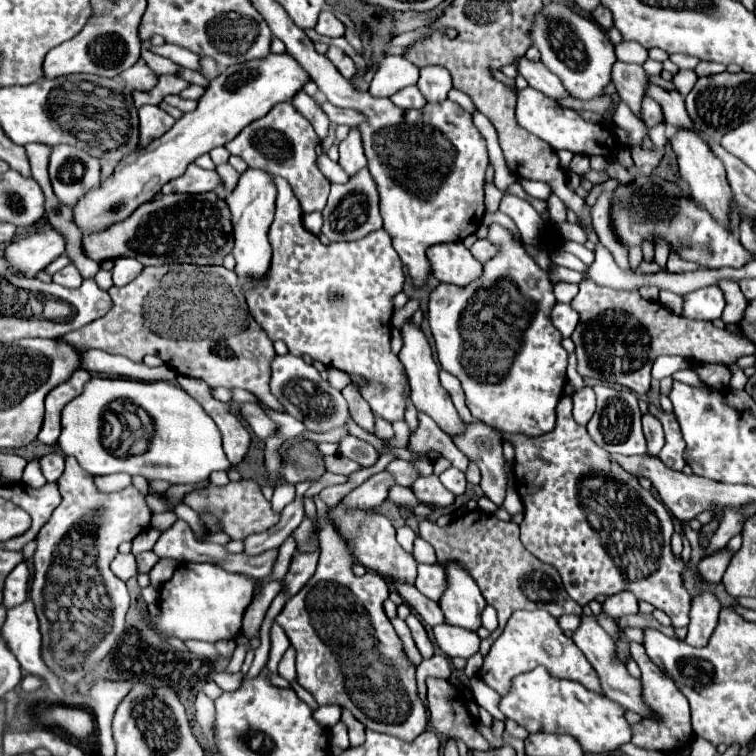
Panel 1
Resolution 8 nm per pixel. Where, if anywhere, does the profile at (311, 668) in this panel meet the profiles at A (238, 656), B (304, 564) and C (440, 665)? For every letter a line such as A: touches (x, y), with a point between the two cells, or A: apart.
A: apart
B: touches (310, 577)
C: touches (417, 687)

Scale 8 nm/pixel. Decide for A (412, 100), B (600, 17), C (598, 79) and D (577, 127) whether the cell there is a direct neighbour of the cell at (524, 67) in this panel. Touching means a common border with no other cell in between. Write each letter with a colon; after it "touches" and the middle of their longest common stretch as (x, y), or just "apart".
A: apart
B: apart
C: touches (557, 75)
D: touches (542, 92)

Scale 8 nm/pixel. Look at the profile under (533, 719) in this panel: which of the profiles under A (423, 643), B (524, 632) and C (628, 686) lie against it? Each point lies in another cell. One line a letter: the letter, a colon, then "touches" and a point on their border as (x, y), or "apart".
A: apart
B: touches (552, 676)
C: touches (615, 701)

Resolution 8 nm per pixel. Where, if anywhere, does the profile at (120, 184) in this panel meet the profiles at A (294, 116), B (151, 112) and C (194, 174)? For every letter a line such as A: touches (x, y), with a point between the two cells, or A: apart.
A: touches (257, 119)
B: touches (158, 137)
C: touches (177, 176)

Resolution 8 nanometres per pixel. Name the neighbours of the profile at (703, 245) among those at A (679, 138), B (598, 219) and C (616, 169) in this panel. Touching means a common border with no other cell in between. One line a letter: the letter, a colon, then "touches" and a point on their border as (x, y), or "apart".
A: touches (707, 211)
B: touches (611, 225)
C: touches (628, 182)

